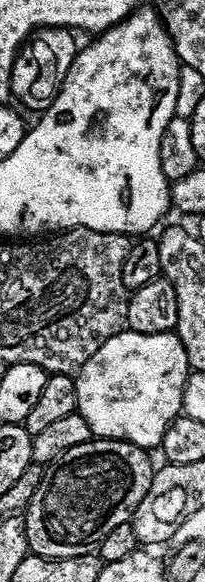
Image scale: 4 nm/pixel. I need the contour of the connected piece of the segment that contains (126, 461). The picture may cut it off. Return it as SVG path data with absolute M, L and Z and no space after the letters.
M93 438L53 460L22 513L29 553L61 560L87 556L99 549L102 538L114 526L131 521L142 494L150 490L154 463L148 456L145 449L125 440Z

